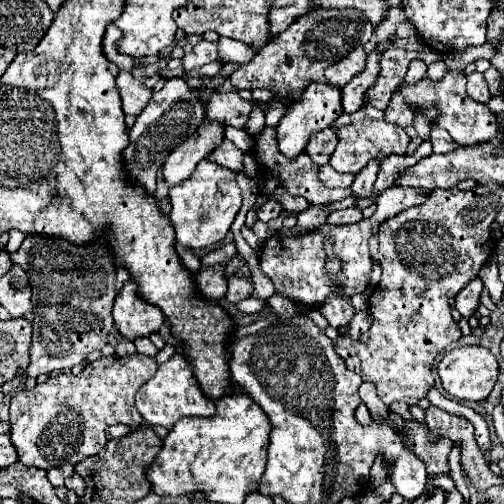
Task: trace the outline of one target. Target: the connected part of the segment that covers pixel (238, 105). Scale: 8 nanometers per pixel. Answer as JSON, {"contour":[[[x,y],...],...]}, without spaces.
{"contour":[[[234,90],[232,92],[214,92],[208,102],[206,116],[208,116],[208,120],[220,120],[220,122],[226,122],[228,126],[244,130],[254,104],[260,106],[260,110],[268,110],[268,102],[242,100],[238,96],[238,92],[234,92]]]}

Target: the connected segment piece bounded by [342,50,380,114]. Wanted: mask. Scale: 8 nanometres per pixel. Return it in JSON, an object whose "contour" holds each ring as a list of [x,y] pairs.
{"contour":[[[376,50],[368,54],[368,66],[366,68],[368,68],[366,72],[360,72],[360,76],[356,76],[352,82],[348,82],[342,88],[342,108],[344,108],[346,114],[354,114],[354,112],[358,112],[362,108],[366,90],[374,84],[376,68],[380,68]]]}

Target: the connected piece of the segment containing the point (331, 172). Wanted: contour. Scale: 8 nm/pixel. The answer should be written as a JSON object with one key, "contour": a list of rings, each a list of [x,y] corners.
{"contour":[[[324,164],[318,170],[318,176],[320,176],[322,184],[324,186],[330,186],[330,188],[348,188],[352,184],[352,180],[354,180],[352,174],[340,174],[330,164]]]}

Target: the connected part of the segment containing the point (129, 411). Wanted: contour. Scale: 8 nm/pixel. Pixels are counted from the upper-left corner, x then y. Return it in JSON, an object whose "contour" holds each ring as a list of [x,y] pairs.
{"contour":[[[142,354],[124,356],[124,358],[108,356],[86,364],[78,376],[60,374],[48,378],[46,382],[36,384],[32,390],[28,388],[18,390],[10,400],[10,424],[12,424],[10,434],[18,452],[18,460],[26,466],[34,466],[45,471],[58,468],[66,462],[78,464],[80,460],[94,456],[104,448],[104,444],[108,444],[108,428],[112,424],[124,424],[128,428],[142,426],[144,420],[134,406],[134,396],[140,390],[140,386],[154,376],[156,368],[158,368],[156,360]]]}

